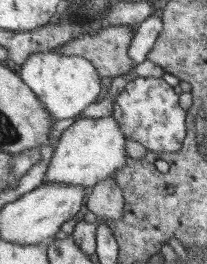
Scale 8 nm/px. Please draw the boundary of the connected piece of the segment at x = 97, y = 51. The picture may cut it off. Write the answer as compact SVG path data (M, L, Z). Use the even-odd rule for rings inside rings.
M109 25L97 34L75 38L65 46L53 50L65 55L83 56L91 60L98 74L111 79L125 75L134 69L136 63L128 54L133 37L131 26Z

